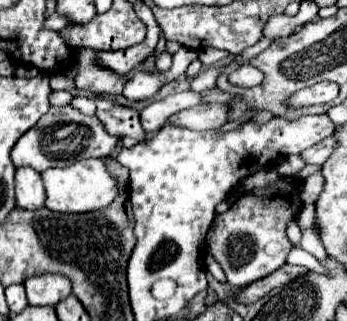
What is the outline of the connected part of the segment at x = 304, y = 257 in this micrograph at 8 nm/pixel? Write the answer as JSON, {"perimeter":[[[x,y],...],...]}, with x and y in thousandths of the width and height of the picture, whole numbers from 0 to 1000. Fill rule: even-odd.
{"perimeter":[[[844,769],[844,782],[833,788],[827,819],[839,819],[839,826],[873,826],[873,832],[885,832],[885,838],[908,844],[908,850],[942,857],[942,838],[937,838],[937,832],[931,832],[931,826],[914,813],[914,801],[902,801],[896,788],[873,782],[867,769]]]}

